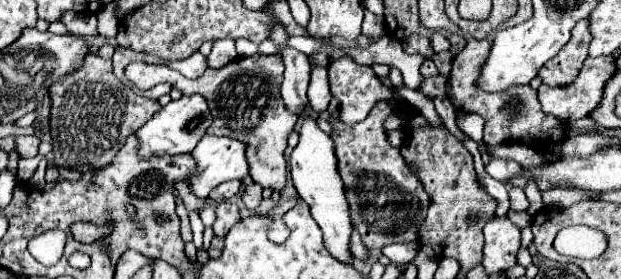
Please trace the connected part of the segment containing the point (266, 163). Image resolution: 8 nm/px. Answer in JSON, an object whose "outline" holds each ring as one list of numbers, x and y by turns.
{"outline":[[257,53,253,57,241,57,227,63,221,69,207,69,199,79,187,79,179,71,161,63,147,65,143,61,135,61,127,67,127,77,139,89,151,89,159,83,171,83,173,87,181,89,183,95,195,95,195,93,205,95,213,115,213,123,207,129,207,133,219,137,231,137,235,141,245,143,247,145,245,157,249,161,249,175,253,177,253,181,259,183,261,187,271,187,275,191,281,191,287,175,287,163,283,151,287,147,287,137,295,129,299,115,287,111,281,99,279,89,283,79,283,59,279,55]]}

